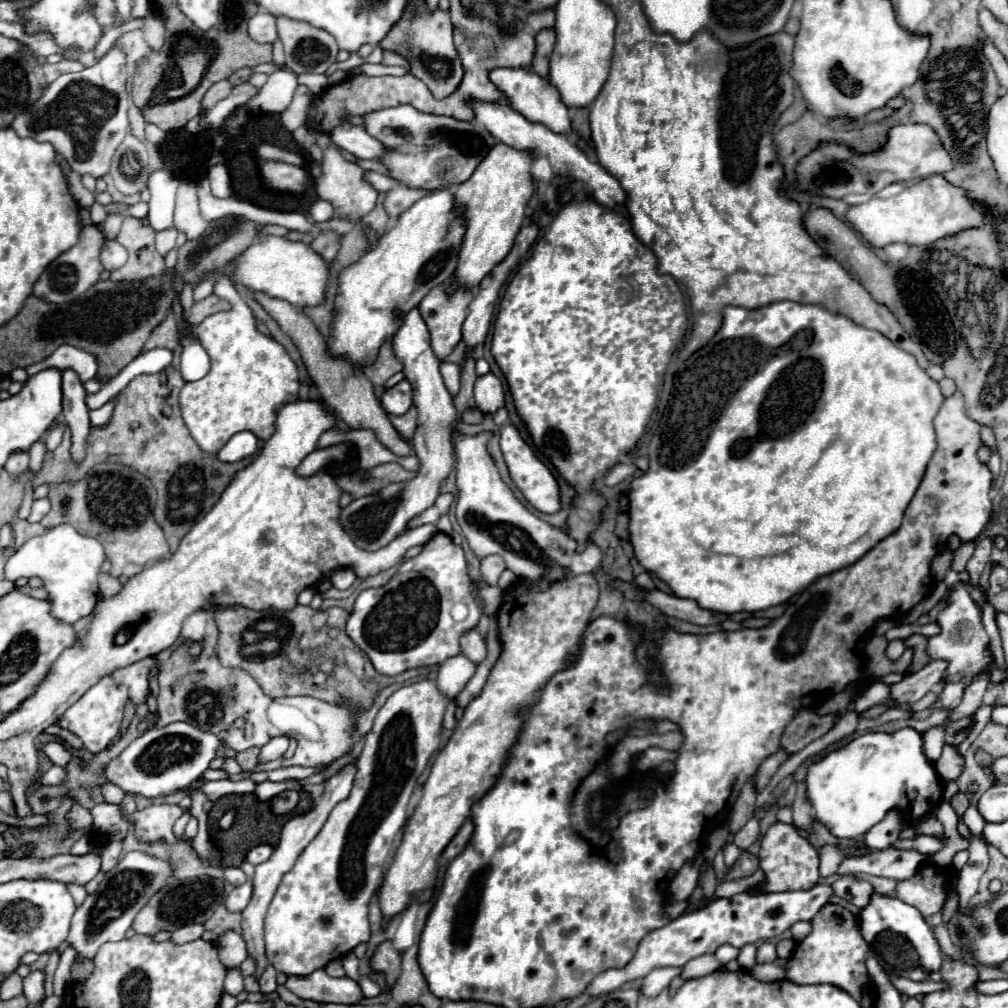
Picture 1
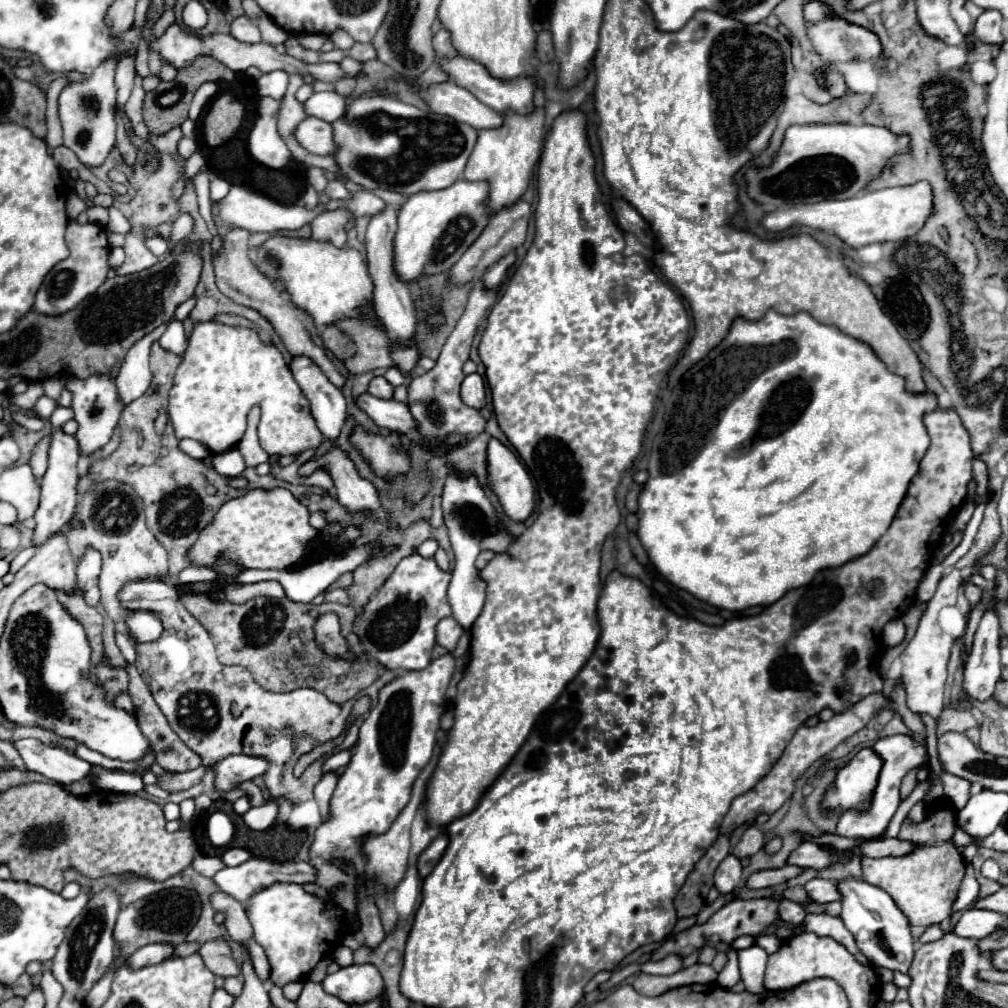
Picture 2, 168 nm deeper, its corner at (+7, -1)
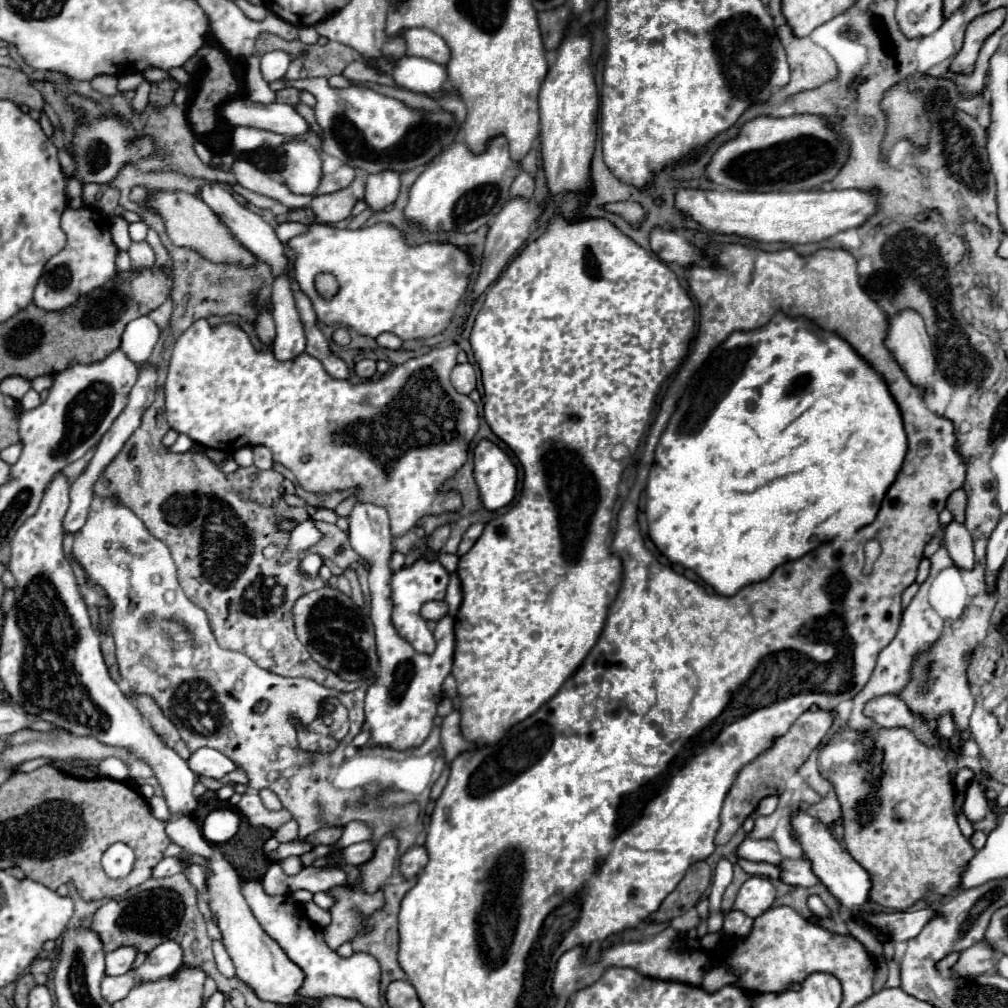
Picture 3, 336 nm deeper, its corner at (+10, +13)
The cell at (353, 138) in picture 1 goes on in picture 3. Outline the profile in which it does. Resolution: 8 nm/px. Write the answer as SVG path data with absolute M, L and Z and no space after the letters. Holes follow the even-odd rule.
M233 98L221 106L221 116L231 126L253 126L285 136L305 138L311 134L309 122L293 104L259 104L243 98Z

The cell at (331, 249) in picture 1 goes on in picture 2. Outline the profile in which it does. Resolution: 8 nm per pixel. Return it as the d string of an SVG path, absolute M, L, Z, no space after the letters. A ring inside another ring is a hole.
M346 208L338 210L324 210L312 222L312 238L314 240L328 240L336 246L346 244L346 222L352 218L352 212Z

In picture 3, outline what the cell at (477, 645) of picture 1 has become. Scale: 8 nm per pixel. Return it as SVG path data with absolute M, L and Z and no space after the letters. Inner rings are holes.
M427 602L427 604L421 608L421 616L423 616L425 620L439 622L445 614L447 614L447 604L445 604L445 602Z

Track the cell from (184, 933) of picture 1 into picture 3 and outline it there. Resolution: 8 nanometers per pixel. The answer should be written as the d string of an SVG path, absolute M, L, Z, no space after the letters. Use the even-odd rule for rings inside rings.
M121 946L113 952L107 952L107 976L121 976L127 974L135 962L137 948L133 946Z

